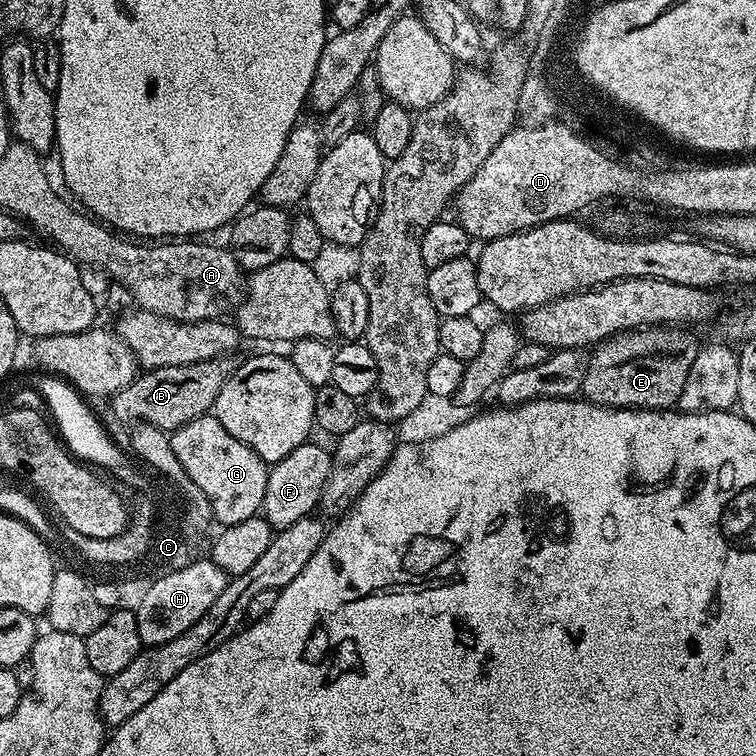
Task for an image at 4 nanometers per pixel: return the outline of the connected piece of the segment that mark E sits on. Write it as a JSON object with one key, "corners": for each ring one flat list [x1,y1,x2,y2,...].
{"corners":[[647,326,631,334,610,336,591,349,584,366,583,399,603,408,659,408,672,410,680,403,682,386,686,386,686,374,694,366,698,343,687,336,680,326]]}

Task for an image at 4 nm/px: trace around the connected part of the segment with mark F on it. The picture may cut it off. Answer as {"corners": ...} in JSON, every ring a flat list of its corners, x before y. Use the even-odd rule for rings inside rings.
{"corners":[[312,443,299,444,290,450,290,454,286,454,286,458,269,467,262,517,273,530,294,526,294,522,317,511,322,486,326,486,326,478,330,474,332,453,327,447,324,449,322,445]]}

